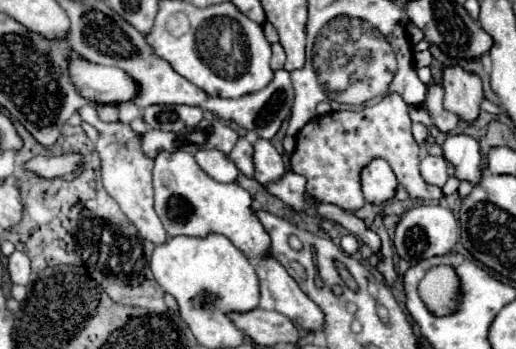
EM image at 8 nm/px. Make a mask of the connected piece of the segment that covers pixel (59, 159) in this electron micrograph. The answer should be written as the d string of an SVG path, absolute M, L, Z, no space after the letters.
M66 151L60 155L36 155L24 163L28 173L34 173L40 179L64 179L72 181L80 175L80 167L86 163L82 153Z

